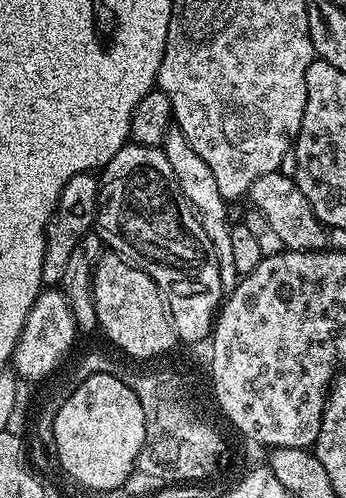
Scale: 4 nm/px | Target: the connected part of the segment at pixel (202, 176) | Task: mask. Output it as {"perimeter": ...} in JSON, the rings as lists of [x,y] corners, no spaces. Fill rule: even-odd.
{"perimeter":[[[173,129],[169,131],[166,138],[164,138],[162,150],[166,153],[166,161],[170,161],[170,169],[174,169],[174,177],[178,181],[186,201],[200,218],[202,229],[206,229],[206,237],[210,237],[210,241],[214,245],[216,256],[218,257],[218,265],[220,266],[222,285],[226,289],[235,287],[238,282],[238,276],[234,269],[234,256],[230,249],[230,233],[232,232],[233,224],[231,222],[228,223],[229,204],[218,189],[218,180],[215,179],[214,173],[210,173],[210,165],[206,165],[206,161],[202,161],[202,157],[198,157],[198,153],[194,153],[194,149],[190,149],[186,137],[180,130]]]}

